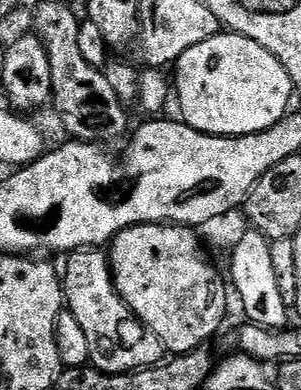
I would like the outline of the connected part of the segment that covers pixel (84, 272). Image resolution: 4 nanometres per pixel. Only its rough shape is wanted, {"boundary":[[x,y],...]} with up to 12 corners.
{"boundary":[[107,253],[65,260],[64,304],[90,364],[138,372],[164,359],[160,338],[114,289]]}

